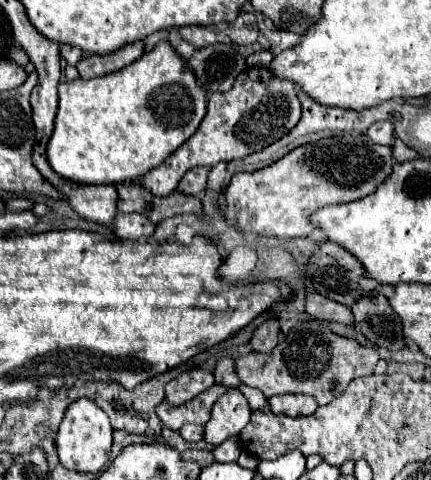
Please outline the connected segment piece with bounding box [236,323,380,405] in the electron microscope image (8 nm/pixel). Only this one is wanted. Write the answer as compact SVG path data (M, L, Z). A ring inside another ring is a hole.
M304 323L284 335L284 339L274 347L272 353L264 355L252 351L236 359L236 375L244 385L260 389L264 397L306 393L316 397L318 405L326 405L336 395L340 395L352 379L372 375L378 359L378 351L372 347L362 347L358 341L340 337L326 327L310 327L308 323Z

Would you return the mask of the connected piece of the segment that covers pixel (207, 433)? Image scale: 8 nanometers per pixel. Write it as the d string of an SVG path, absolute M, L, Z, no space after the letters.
M228 389L226 395L214 403L210 421L204 425L204 441L216 447L230 437L238 437L240 429L248 425L250 413L252 409L246 397L236 389Z

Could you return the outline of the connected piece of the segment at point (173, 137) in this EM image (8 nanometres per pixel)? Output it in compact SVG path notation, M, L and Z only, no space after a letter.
M160 41L132 65L94 79L74 79L58 85L60 107L52 139L48 143L48 161L52 169L76 183L124 183L146 175L158 167L170 153L188 141L206 115L206 89L196 81L188 63L168 41Z

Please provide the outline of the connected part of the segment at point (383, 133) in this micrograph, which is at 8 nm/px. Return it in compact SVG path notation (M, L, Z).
M376 121L368 127L368 137L378 145L392 145L394 125L390 121Z

